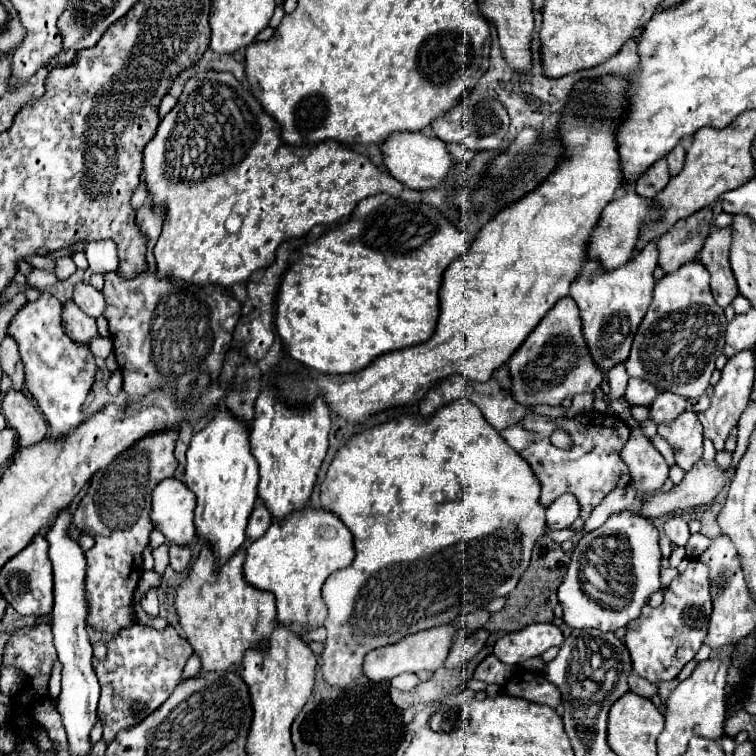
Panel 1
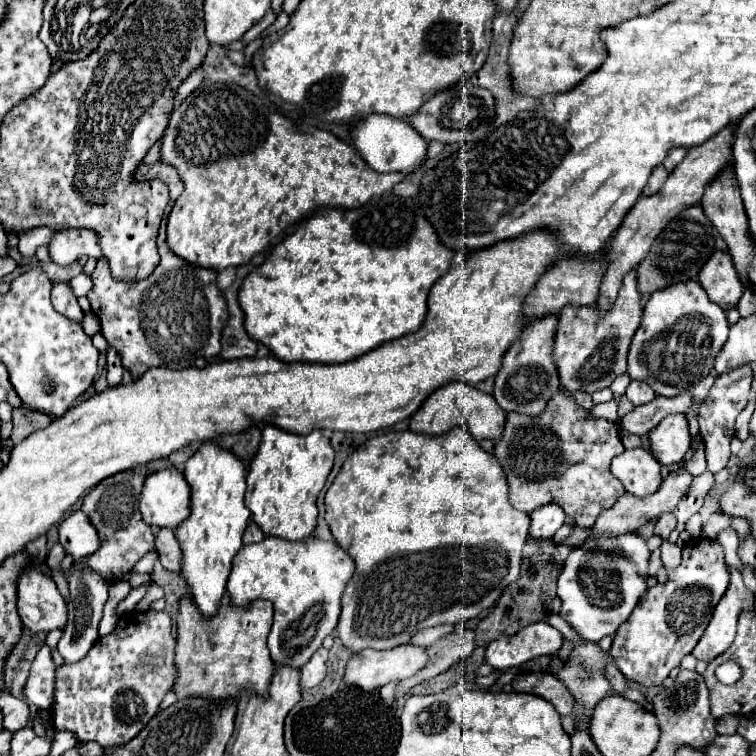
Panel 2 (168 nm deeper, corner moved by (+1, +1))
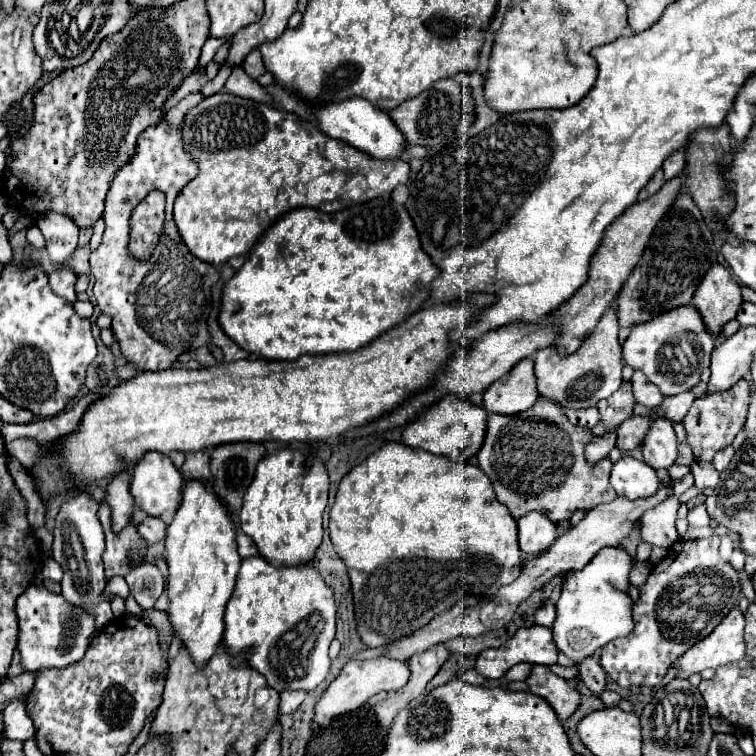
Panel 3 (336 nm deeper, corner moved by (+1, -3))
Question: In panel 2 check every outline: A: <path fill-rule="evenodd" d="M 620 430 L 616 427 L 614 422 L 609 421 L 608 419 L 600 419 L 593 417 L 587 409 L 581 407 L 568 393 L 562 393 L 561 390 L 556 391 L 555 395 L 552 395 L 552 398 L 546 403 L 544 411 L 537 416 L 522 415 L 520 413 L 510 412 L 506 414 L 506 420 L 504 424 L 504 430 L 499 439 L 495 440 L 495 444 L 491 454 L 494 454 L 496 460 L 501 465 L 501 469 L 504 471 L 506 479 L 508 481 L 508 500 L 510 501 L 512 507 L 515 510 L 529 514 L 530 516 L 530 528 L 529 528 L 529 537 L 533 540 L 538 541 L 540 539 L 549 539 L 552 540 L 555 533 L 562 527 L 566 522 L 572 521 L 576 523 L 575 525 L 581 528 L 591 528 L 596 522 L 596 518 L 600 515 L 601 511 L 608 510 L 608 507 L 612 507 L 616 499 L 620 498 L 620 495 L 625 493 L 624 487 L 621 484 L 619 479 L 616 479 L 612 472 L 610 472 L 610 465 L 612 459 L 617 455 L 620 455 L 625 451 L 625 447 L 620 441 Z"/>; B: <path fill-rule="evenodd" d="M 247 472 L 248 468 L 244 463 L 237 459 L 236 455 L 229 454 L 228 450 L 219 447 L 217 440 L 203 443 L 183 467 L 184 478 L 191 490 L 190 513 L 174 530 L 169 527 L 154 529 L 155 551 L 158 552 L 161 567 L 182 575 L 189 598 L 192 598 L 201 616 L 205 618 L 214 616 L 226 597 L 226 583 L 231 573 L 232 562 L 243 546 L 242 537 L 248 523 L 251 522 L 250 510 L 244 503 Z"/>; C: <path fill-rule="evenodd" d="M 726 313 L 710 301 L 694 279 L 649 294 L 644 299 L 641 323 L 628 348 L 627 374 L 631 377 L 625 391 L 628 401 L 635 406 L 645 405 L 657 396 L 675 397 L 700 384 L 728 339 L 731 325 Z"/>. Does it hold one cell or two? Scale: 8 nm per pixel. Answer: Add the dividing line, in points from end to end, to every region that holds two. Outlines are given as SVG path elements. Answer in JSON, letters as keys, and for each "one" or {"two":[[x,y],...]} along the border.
{"A":{"two":[[528,513],[543,504],[555,502],[568,520]]},"B":{"two":[[173,530],[181,551],[179,572]]},"C":{"two":[[631,380],[636,379],[645,382],[657,395]]}}

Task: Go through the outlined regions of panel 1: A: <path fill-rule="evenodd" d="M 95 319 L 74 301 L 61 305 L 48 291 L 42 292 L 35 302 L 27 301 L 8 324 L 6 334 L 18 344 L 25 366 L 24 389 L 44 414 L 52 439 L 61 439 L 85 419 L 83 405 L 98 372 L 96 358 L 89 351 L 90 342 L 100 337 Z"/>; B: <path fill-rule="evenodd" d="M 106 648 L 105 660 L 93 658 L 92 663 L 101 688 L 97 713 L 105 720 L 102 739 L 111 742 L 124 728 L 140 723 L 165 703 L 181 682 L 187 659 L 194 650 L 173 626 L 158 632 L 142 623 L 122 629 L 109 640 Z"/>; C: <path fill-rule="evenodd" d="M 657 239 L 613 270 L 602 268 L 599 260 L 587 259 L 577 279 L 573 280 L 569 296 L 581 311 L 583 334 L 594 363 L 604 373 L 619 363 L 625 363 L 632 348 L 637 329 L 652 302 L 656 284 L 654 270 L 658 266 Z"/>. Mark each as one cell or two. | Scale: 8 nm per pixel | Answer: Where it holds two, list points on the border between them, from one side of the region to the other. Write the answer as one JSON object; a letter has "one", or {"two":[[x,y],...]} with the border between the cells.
{"A":{"two":[[63,305],[60,314],[64,331],[78,345],[88,347]]},"B":"one","C":"one"}

